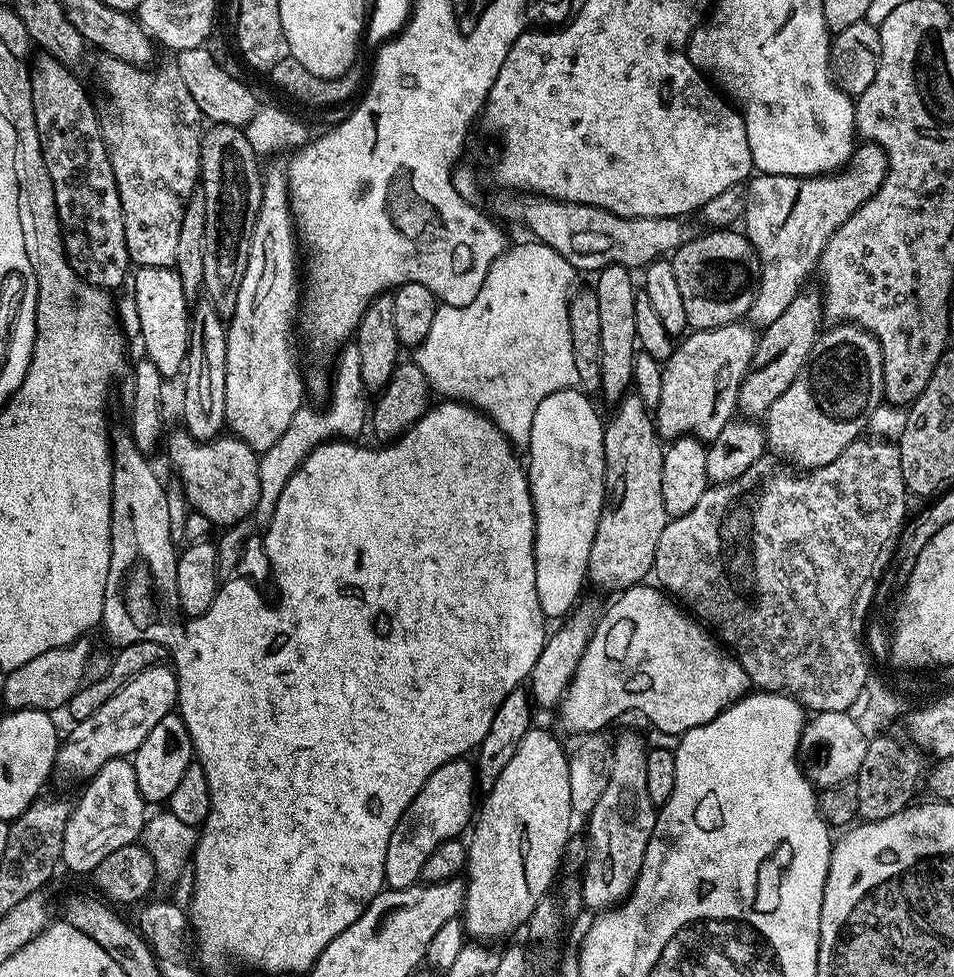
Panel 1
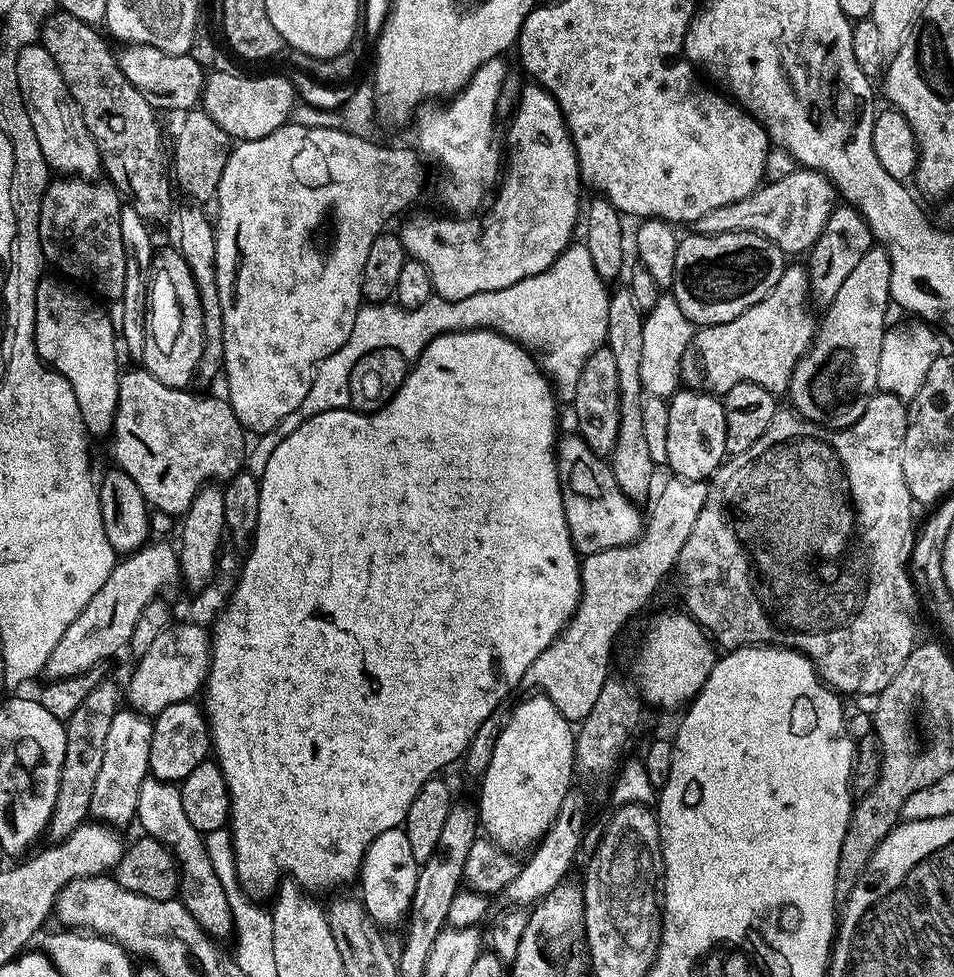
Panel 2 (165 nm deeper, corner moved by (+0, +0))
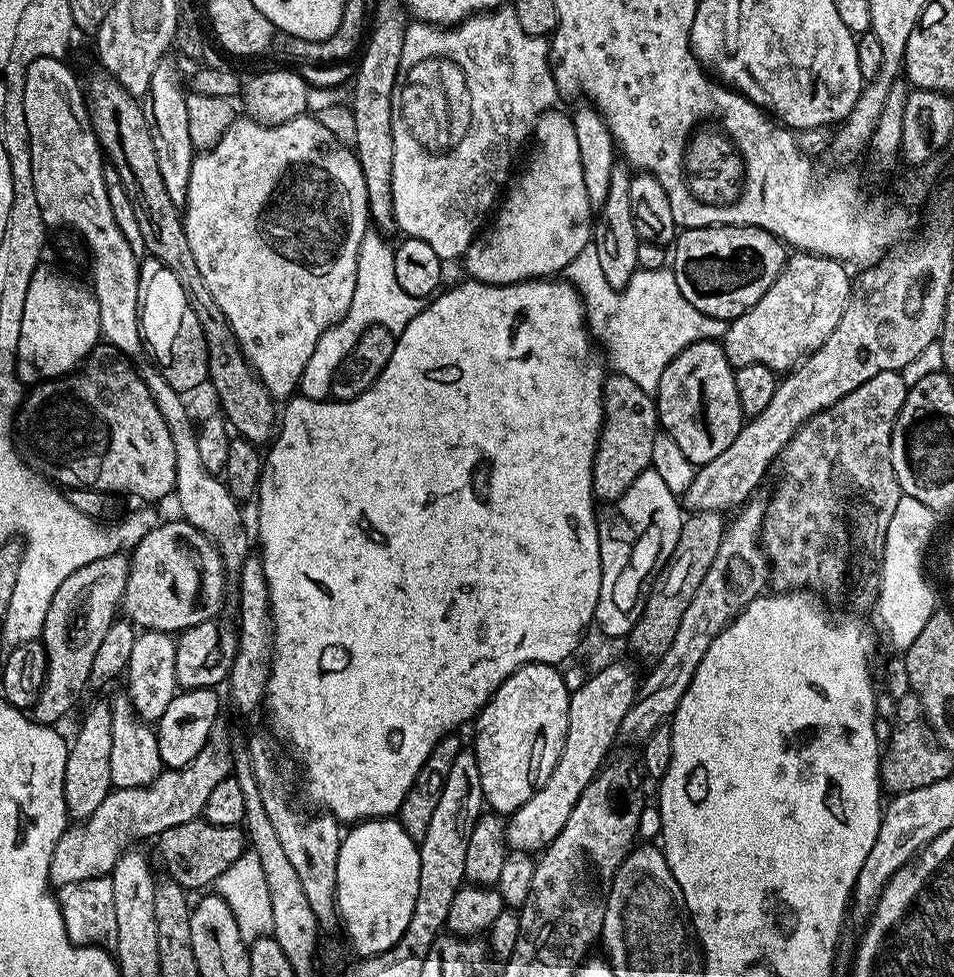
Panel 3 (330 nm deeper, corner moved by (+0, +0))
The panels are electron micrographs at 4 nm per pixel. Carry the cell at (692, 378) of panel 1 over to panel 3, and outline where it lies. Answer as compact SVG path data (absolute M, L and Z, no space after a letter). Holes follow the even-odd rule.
M813 252L789 255L770 290L724 331L722 347L733 369L761 364L771 372L787 374L808 353L818 350L834 334L834 326L842 322L842 310L846 310L853 282L847 271L841 261L828 256L816 256Z

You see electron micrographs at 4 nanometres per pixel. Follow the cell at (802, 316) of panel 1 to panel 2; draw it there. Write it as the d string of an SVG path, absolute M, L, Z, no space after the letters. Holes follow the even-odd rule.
M847 202L833 208L816 245L810 249L810 255L807 257L809 260L806 260L811 299L821 300L821 305L828 305L838 294L842 282L846 282L848 275L854 271L854 266L858 266L862 254L869 252L873 246L872 232L857 208Z

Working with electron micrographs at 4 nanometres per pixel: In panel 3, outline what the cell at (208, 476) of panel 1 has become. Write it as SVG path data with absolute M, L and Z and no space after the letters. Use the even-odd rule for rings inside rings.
M101 342L75 372L54 380L41 380L29 387L16 414L14 429L17 437L24 436L22 455L25 461L49 480L66 484L64 486L69 489L92 488L107 494L133 492L144 500L171 497L176 487L176 451L172 435L137 365L132 364L135 363L114 345Z

